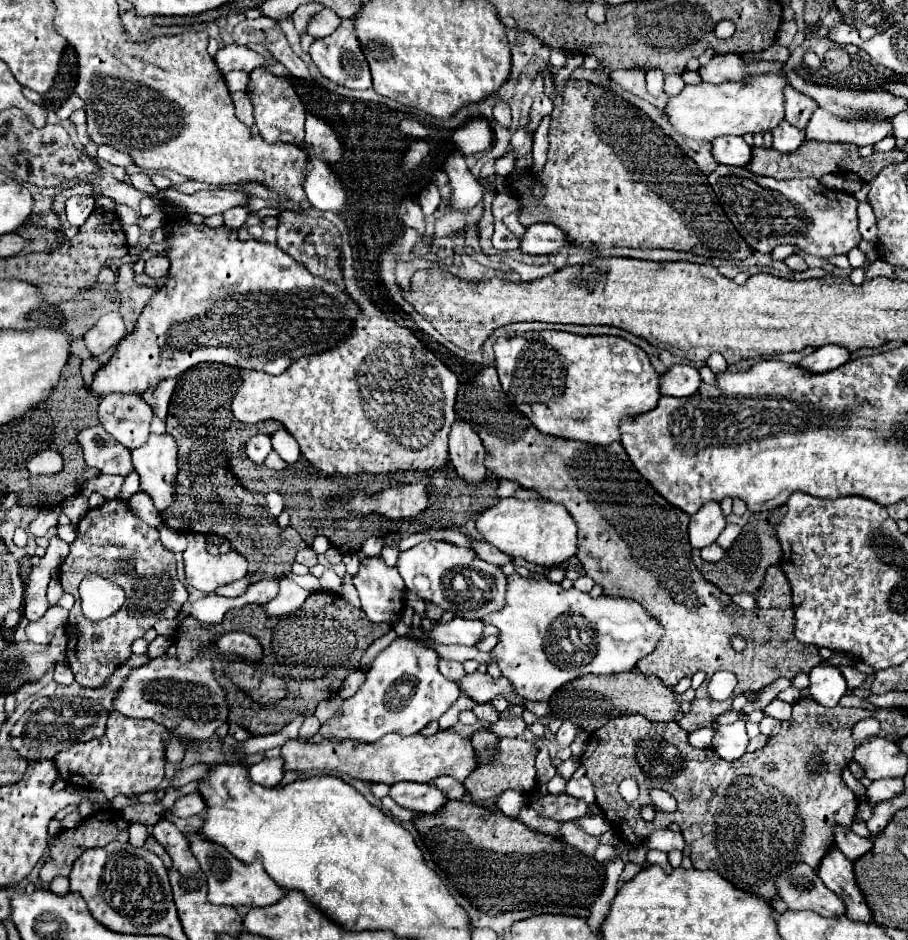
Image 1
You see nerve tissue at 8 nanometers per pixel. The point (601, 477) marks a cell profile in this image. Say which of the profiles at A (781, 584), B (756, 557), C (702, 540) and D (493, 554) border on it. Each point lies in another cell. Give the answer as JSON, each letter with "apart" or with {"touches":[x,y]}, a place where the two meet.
{"A":{"touches":[775,607]},"B":{"touches":[706,578]},"C":{"touches":[688,534]},"D":"apart"}

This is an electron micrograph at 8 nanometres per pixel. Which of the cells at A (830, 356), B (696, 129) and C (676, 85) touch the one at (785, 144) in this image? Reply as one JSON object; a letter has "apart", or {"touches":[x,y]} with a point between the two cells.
{"A":"apart","B":{"touches":[776,125]},"C":"apart"}

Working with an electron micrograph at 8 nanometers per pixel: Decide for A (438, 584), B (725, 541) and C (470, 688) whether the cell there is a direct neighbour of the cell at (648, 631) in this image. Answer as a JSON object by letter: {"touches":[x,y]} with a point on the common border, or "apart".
{"A":{"touches":[504,600]},"B":"apart","C":{"touches":[514,687]}}

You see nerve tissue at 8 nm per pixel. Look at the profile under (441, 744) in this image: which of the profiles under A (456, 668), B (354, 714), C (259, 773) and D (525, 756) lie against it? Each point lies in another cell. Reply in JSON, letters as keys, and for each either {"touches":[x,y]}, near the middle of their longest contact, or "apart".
{"A":"apart","B":{"touches":[370,741]},"C":{"touches":[283,764]},"D":{"touches":[469,773]}}

